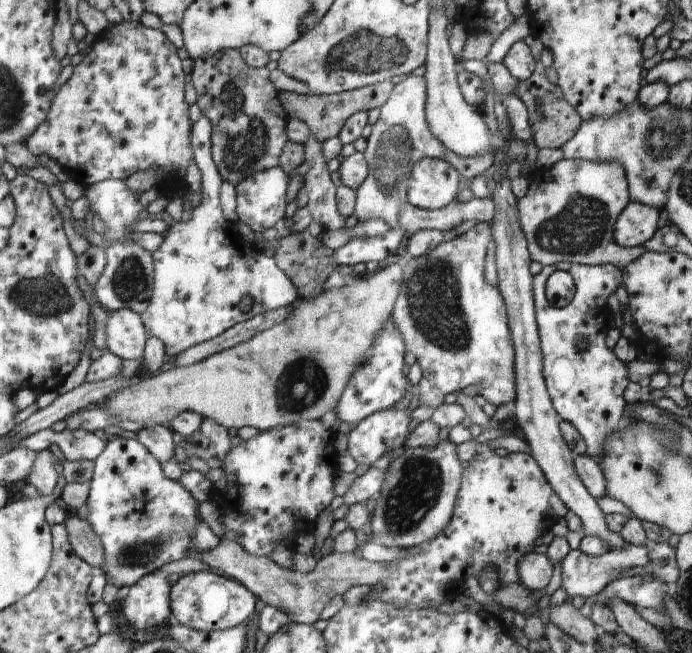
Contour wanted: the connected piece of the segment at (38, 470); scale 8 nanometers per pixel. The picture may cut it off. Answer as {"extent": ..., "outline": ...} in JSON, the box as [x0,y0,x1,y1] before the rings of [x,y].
{"extent":[29,448,61,497],"outline":[[[46,448],[46,450],[39,452],[39,457],[35,460],[29,478],[31,484],[38,490],[39,496],[49,497],[50,494],[56,492],[56,486],[60,482],[60,474],[58,474],[58,468],[56,468],[56,458],[61,458],[61,455],[56,455],[54,450]]]}

